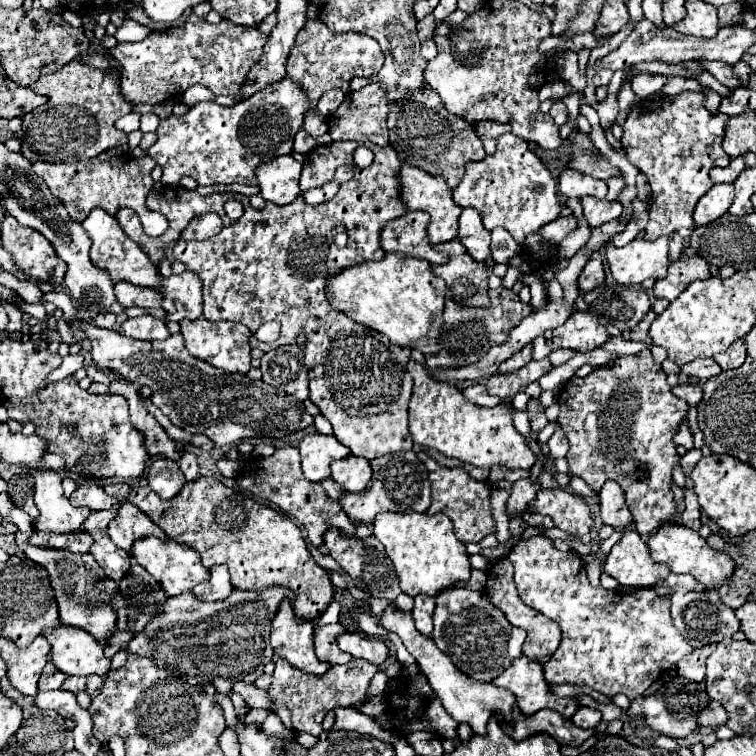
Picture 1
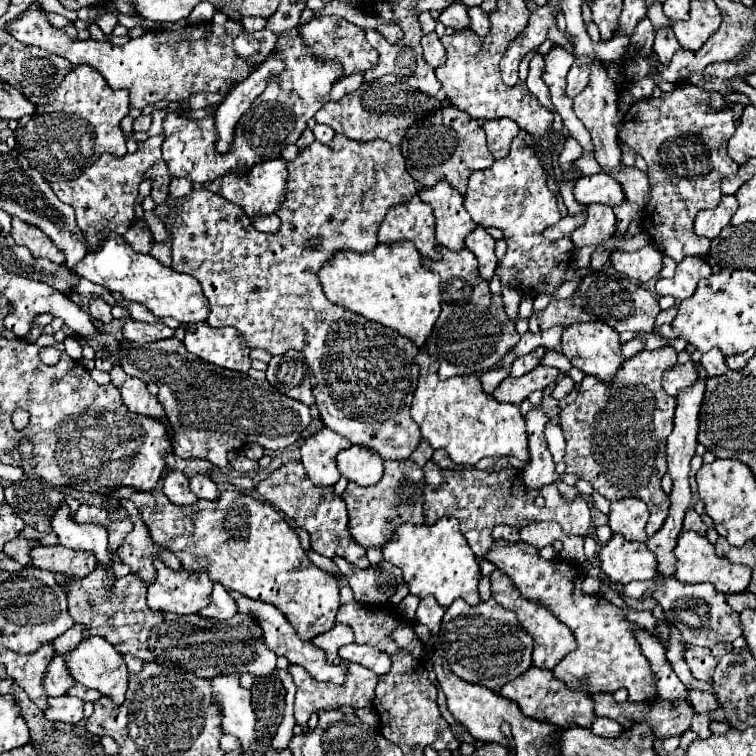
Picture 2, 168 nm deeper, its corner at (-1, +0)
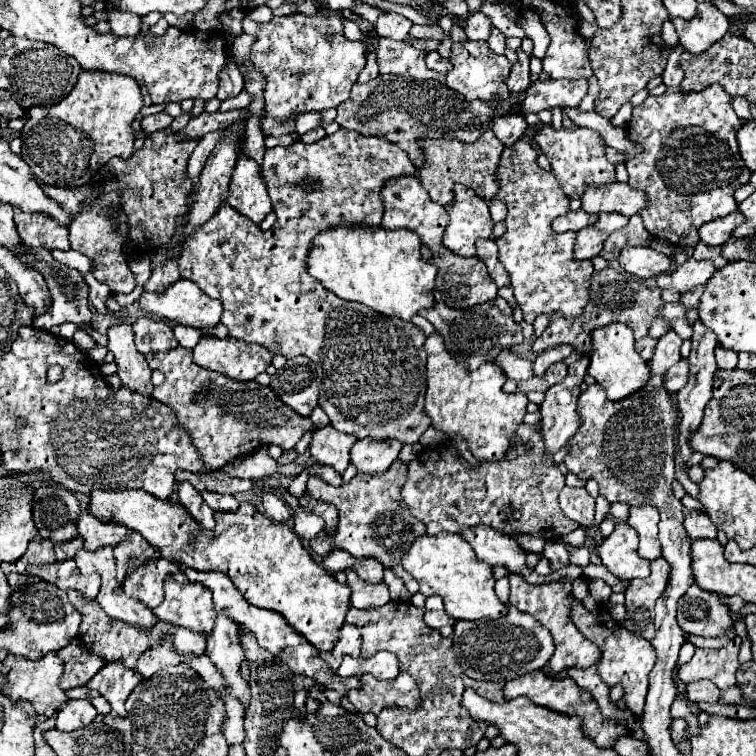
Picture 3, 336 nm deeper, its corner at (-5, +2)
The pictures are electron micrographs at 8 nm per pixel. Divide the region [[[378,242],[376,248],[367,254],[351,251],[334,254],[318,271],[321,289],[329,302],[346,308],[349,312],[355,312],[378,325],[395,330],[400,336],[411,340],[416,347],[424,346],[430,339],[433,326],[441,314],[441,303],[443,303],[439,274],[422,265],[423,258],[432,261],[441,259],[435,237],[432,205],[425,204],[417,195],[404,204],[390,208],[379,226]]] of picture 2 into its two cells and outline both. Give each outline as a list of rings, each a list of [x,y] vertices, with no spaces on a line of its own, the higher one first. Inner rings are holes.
[[[419,195],[404,204],[390,208],[379,226],[379,243],[400,241],[413,242],[423,258],[432,261],[441,259],[435,237],[432,205],[422,202]]]
[[[413,242],[378,243],[376,248],[367,254],[351,251],[334,254],[318,271],[318,279],[329,302],[346,308],[349,312],[355,312],[378,325],[395,330],[400,336],[411,340],[416,347],[421,347],[429,341],[433,326],[441,314],[441,303],[443,303],[441,278],[438,273],[424,268],[422,259]]]

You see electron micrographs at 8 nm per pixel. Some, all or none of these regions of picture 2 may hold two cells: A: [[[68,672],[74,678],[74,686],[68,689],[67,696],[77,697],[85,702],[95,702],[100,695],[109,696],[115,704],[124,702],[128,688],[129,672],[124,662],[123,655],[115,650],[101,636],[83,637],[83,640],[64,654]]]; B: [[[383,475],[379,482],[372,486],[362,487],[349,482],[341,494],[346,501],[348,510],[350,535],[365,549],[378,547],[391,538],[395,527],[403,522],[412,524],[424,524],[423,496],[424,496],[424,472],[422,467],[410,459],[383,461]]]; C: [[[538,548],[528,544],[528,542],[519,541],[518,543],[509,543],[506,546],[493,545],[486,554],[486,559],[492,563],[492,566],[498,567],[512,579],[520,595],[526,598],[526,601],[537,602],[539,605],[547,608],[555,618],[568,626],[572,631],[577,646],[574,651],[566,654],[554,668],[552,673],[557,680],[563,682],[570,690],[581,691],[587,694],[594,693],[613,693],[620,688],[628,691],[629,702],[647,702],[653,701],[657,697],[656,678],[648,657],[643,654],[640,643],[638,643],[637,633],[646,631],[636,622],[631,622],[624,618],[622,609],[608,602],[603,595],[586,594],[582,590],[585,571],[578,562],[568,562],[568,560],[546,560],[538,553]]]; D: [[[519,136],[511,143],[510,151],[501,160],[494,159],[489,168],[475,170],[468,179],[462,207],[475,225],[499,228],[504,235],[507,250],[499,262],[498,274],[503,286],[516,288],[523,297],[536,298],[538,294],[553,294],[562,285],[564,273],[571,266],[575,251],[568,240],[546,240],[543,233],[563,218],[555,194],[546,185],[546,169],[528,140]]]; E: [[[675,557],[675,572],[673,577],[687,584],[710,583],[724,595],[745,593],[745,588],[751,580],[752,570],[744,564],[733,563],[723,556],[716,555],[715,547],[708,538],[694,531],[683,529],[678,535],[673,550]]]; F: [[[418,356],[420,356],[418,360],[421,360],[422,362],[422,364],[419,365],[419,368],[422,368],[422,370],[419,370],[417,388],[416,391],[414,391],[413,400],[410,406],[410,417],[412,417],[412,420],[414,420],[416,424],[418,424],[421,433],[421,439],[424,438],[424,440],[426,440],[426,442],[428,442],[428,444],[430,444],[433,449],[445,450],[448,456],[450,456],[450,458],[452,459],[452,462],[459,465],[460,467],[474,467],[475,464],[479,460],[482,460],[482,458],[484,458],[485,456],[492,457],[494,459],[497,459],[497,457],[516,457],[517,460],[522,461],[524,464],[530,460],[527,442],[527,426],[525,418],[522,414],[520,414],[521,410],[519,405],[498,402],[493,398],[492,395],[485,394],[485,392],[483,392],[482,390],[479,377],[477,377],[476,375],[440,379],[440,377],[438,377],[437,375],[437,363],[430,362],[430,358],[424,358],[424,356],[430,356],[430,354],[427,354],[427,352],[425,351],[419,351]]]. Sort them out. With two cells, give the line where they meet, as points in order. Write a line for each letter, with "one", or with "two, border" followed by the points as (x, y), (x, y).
A: two, border (75, 683), (82, 683), (90, 688), (94, 688), (101, 694)
B: one
C: one
D: one
E: one
F: one

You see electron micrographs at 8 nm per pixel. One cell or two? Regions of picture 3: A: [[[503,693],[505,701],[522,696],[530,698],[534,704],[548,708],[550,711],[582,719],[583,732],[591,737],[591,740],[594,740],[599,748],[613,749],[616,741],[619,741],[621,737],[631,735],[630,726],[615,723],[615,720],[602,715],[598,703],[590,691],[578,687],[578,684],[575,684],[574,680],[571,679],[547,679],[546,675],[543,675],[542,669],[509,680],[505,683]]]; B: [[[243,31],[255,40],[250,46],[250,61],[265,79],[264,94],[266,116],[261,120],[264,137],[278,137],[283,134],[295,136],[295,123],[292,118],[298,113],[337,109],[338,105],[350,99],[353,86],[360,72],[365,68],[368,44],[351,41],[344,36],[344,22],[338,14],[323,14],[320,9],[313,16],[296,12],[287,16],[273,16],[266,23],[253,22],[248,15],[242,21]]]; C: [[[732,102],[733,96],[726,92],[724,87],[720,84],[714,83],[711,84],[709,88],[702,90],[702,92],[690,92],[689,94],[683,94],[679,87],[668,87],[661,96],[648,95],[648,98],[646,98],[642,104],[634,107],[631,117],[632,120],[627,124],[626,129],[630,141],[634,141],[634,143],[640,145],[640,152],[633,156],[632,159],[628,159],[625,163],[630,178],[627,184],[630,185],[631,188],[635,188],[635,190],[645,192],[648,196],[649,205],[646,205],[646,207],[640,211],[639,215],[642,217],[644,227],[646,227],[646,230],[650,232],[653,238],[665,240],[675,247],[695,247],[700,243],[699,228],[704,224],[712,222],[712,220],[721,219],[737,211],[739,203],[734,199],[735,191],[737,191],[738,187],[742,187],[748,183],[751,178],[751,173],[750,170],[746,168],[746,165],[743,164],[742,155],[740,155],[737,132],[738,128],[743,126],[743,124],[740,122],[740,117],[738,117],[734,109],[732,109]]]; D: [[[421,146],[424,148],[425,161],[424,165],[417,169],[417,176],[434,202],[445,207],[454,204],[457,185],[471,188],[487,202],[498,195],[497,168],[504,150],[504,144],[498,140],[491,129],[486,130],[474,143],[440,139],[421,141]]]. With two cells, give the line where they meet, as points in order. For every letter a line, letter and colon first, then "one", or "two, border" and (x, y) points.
A: one
B: one
C: one
D: one

